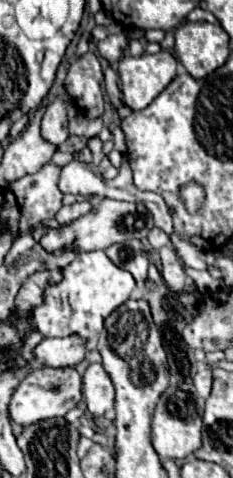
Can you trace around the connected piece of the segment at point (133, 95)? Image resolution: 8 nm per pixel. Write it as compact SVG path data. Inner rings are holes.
M165 50L159 54L143 54L139 58L125 56L119 62L119 88L123 92L123 104L131 110L143 110L149 102L153 102L153 98L157 98L157 94L161 94L161 90L165 90L165 86L169 86L169 82L173 82L175 76L177 60Z

